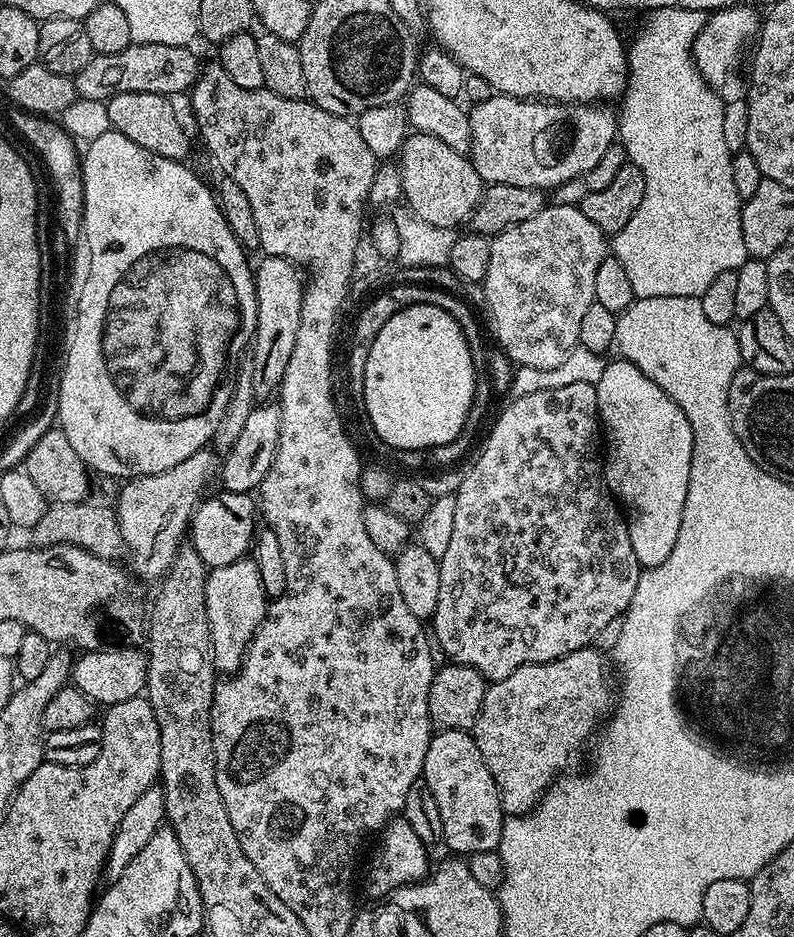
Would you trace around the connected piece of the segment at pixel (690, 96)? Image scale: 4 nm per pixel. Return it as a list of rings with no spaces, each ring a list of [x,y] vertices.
[[[657,8],[647,13],[648,21],[644,24],[644,29],[636,36],[636,41],[631,41],[627,49],[628,54],[628,85],[624,87],[622,99],[618,107],[618,140],[624,145],[629,161],[646,178],[646,198],[642,198],[642,206],[634,210],[634,218],[622,226],[622,230],[614,233],[610,240],[611,255],[622,262],[626,270],[627,277],[630,278],[630,286],[634,290],[637,298],[670,298],[671,296],[694,296],[699,297],[718,278],[718,274],[723,272],[735,272],[741,268],[750,258],[746,250],[746,242],[742,242],[742,214],[740,209],[742,201],[738,194],[738,189],[734,186],[734,170],[732,169],[732,158],[734,153],[726,146],[724,135],[722,134],[722,114],[724,113],[725,101],[720,100],[720,96],[713,85],[708,84],[702,74],[696,68],[696,63],[692,57],[692,47],[702,30],[704,23],[708,21],[709,13],[702,10],[686,10],[685,8]]]

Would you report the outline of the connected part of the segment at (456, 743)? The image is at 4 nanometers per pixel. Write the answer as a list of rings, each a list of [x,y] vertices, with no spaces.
[[[462,728],[437,731],[426,750],[422,779],[426,786],[430,786],[434,802],[438,802],[438,810],[442,813],[443,843],[448,844],[452,851],[449,853],[471,854],[499,849],[506,813],[500,801],[498,786],[471,731]]]

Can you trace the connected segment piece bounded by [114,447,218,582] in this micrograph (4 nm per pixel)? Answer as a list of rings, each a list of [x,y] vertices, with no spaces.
[[[211,447],[200,448],[190,458],[162,470],[162,474],[133,476],[114,501],[118,526],[122,530],[124,548],[132,555],[131,571],[141,581],[159,581],[172,565],[182,541],[190,528],[193,512],[197,511],[207,486],[218,472],[218,457]]]

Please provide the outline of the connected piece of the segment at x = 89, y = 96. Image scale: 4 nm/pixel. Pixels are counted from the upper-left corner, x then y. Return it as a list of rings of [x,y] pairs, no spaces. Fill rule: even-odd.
[[[131,43],[118,54],[96,54],[80,72],[76,73],[76,95],[87,102],[106,102],[118,94],[158,94],[176,98],[179,92],[187,93],[195,85],[202,71],[202,63],[191,47],[162,46],[161,44]]]

